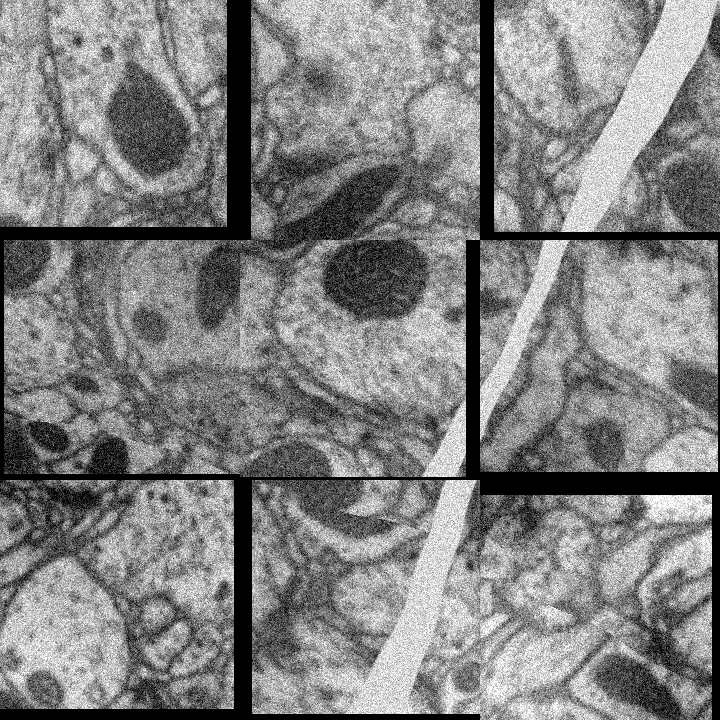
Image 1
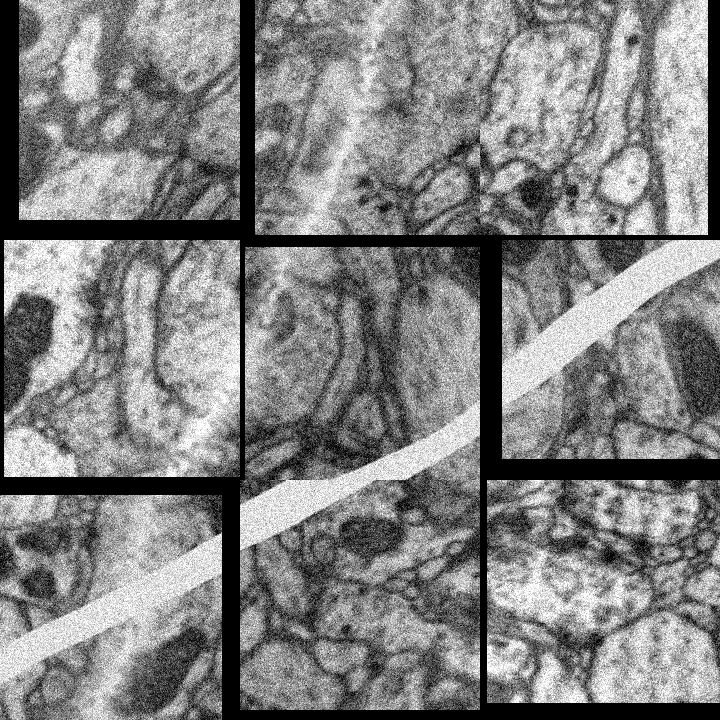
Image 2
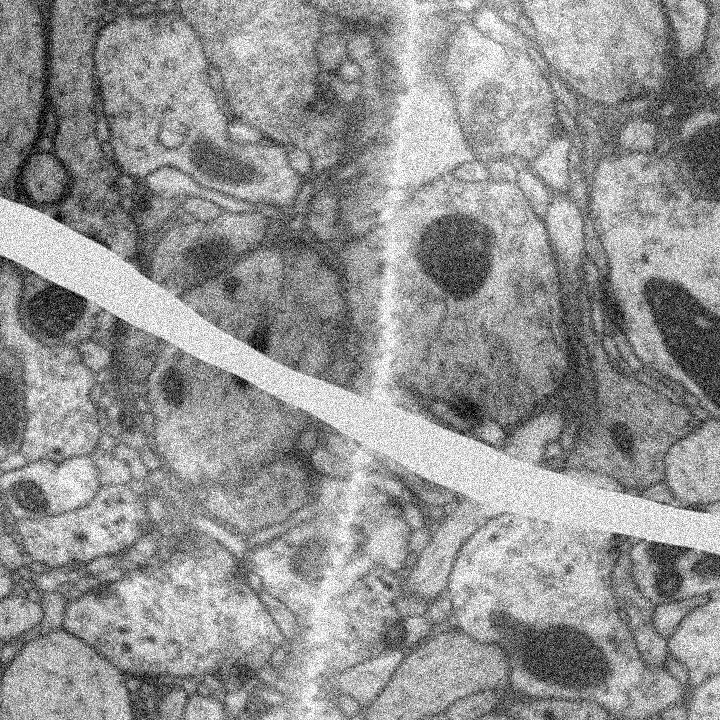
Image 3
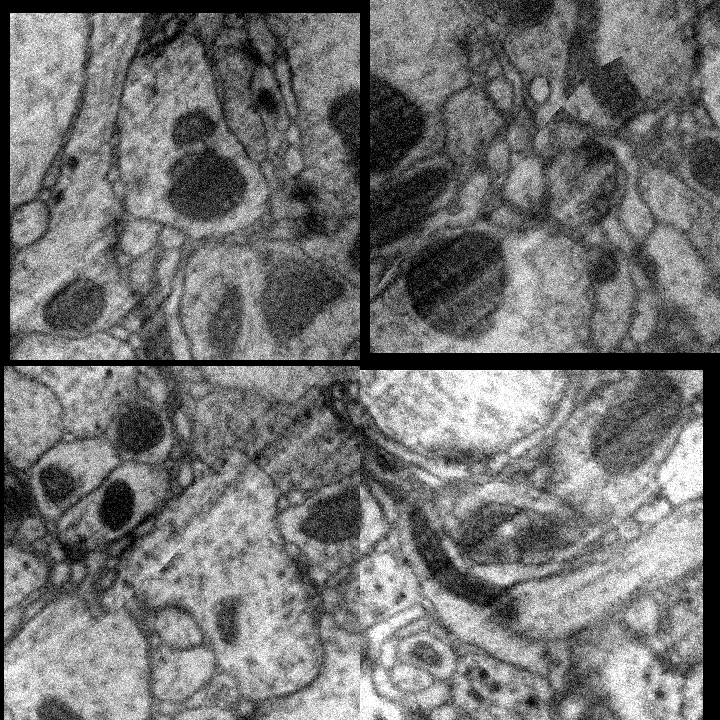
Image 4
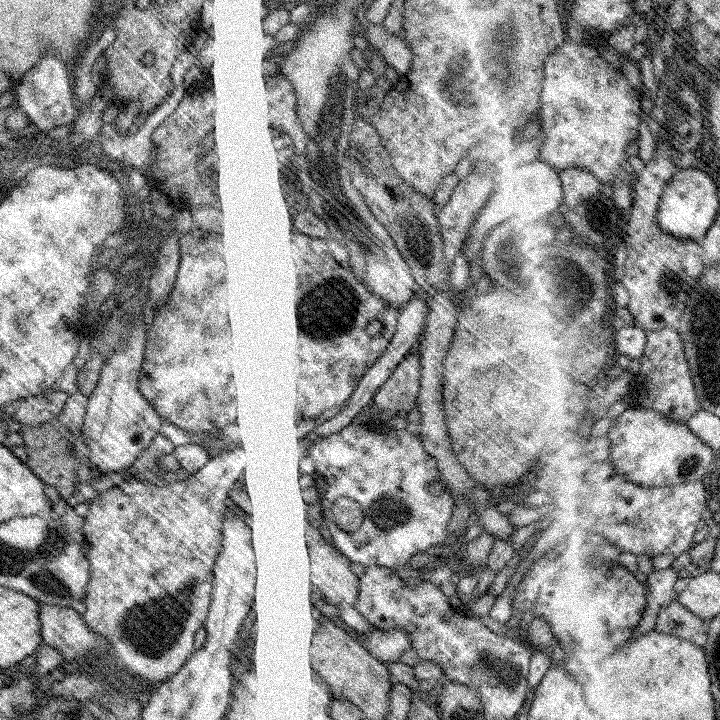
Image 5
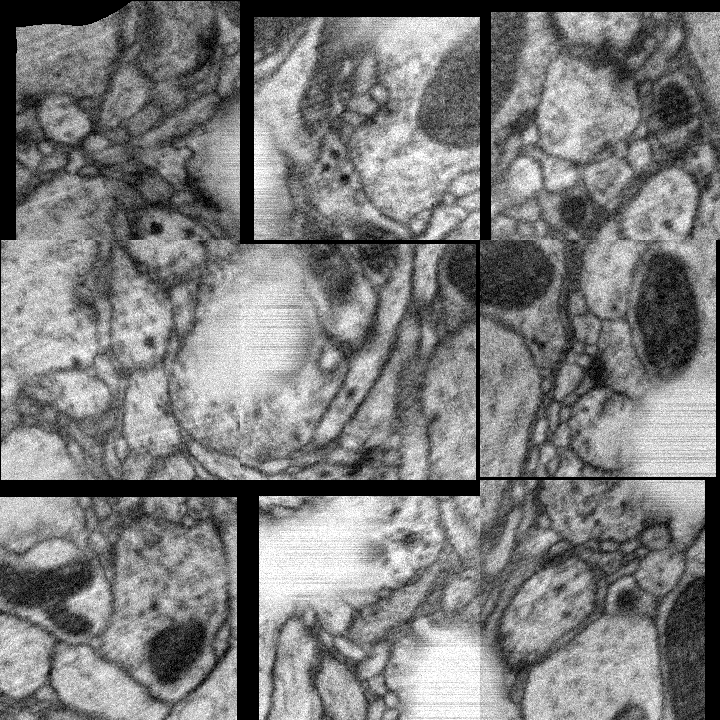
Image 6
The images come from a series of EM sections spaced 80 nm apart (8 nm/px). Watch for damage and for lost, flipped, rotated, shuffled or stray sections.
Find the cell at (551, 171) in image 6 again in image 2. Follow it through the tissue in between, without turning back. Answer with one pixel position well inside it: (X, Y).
(507, 178)

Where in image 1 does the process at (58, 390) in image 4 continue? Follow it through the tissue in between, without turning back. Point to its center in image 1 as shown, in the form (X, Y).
(34, 337)

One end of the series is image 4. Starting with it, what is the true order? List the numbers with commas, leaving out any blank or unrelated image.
4, 1, 3, 2, 5, 6

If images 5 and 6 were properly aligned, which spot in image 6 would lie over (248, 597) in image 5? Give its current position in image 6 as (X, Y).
(287, 612)

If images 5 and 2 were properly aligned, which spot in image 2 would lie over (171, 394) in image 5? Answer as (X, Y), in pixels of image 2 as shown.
(191, 377)

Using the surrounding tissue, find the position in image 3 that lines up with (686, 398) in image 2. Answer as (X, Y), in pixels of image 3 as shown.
(26, 427)

